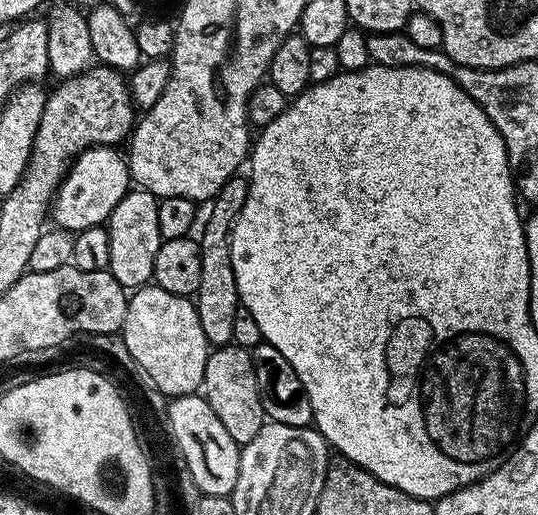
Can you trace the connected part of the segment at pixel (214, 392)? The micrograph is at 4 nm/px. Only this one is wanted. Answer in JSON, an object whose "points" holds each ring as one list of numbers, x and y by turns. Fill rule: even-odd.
{"points":[[233,342,214,347,207,355,201,390,205,392,208,409,217,414,229,436,240,446,253,440,267,421,248,349]]}

